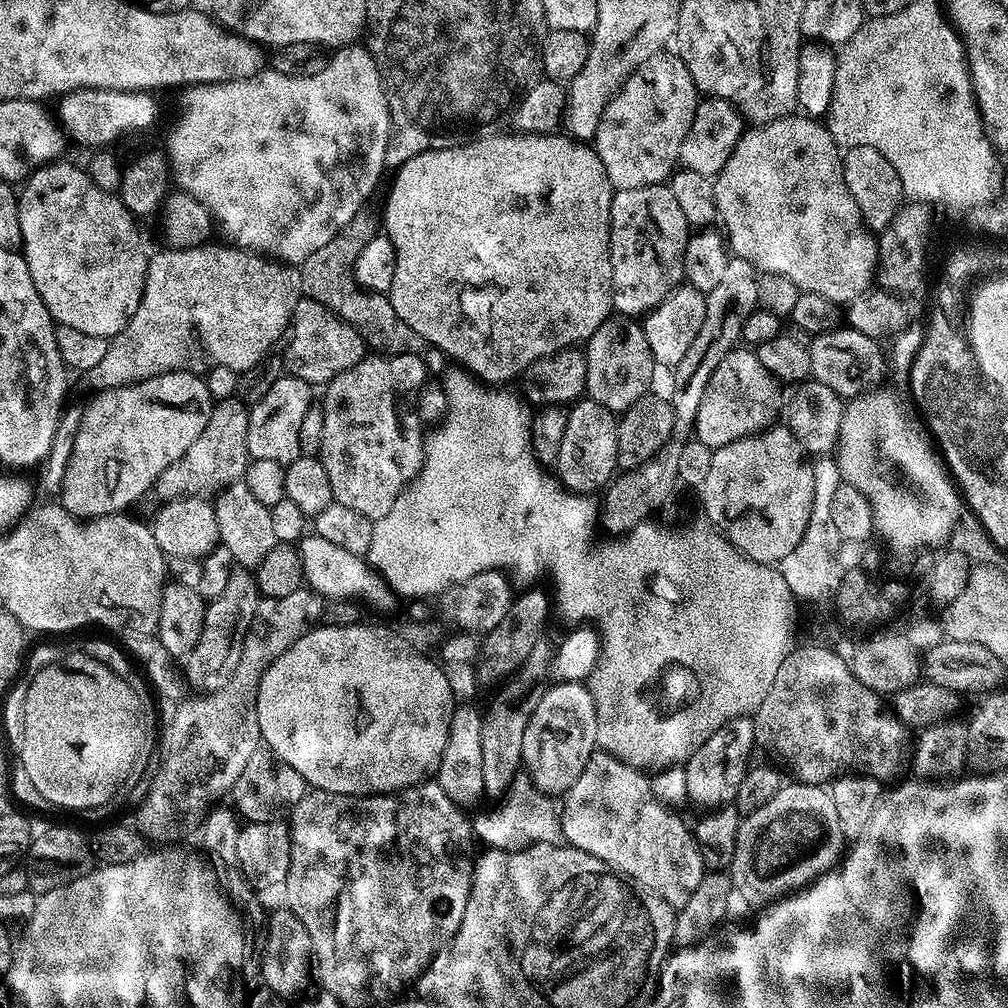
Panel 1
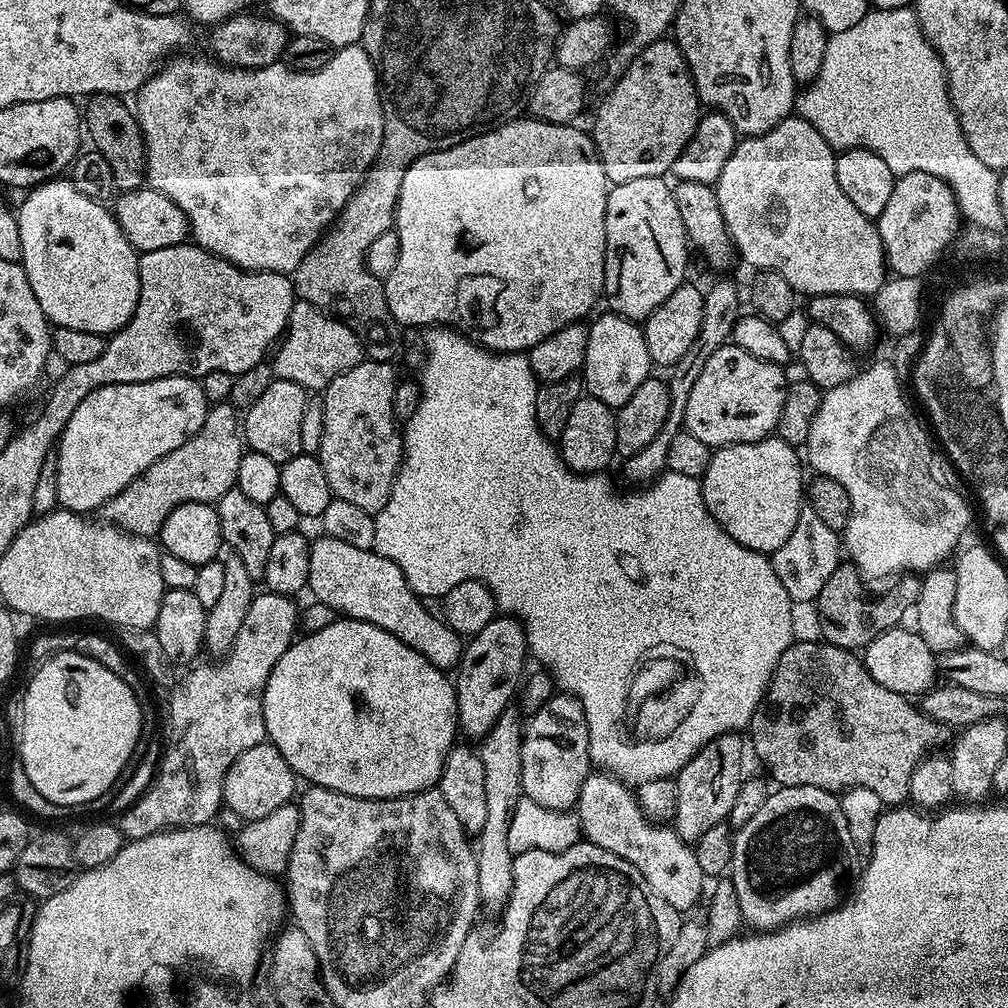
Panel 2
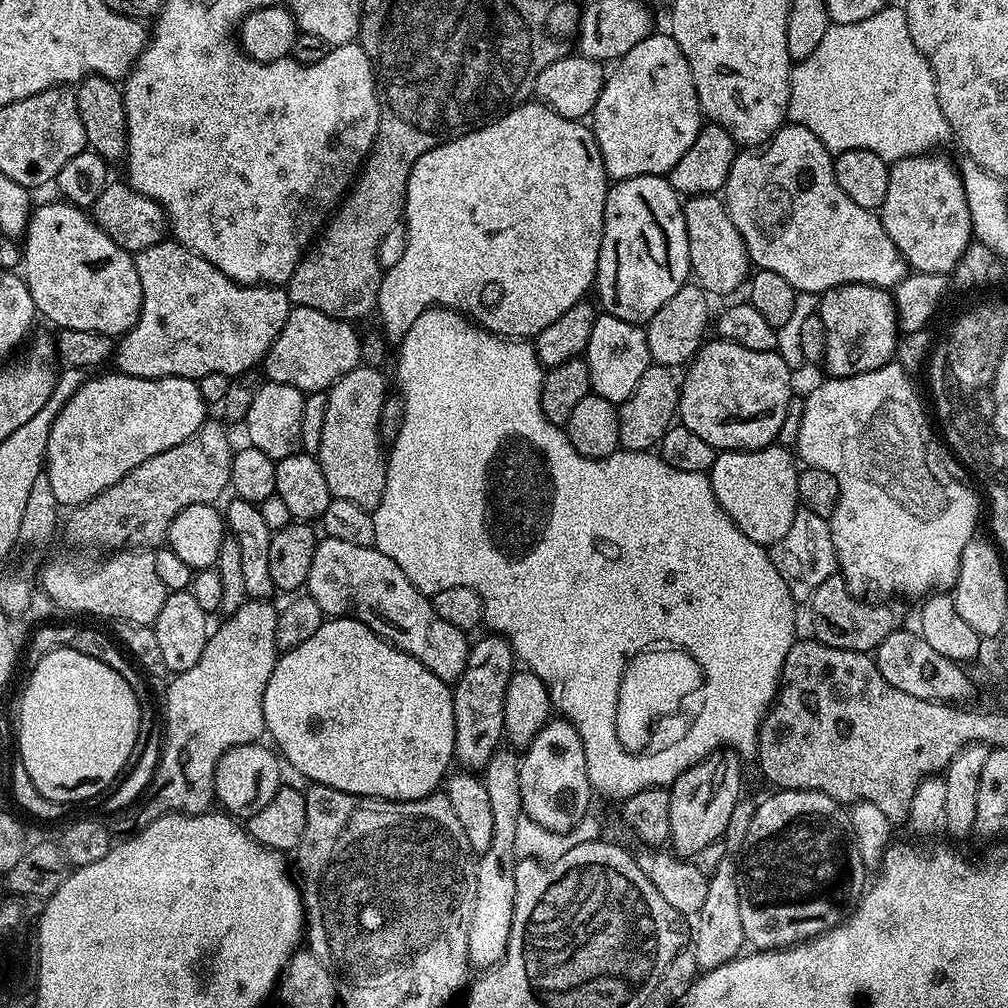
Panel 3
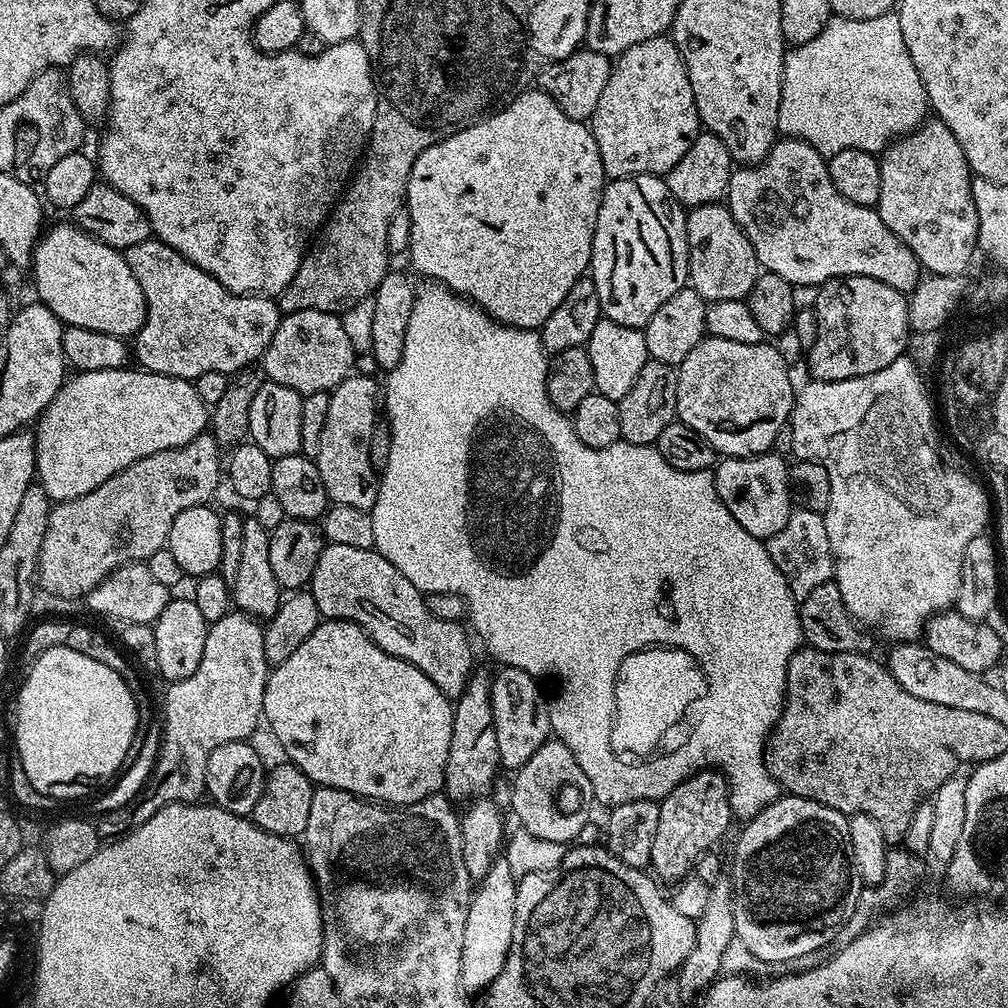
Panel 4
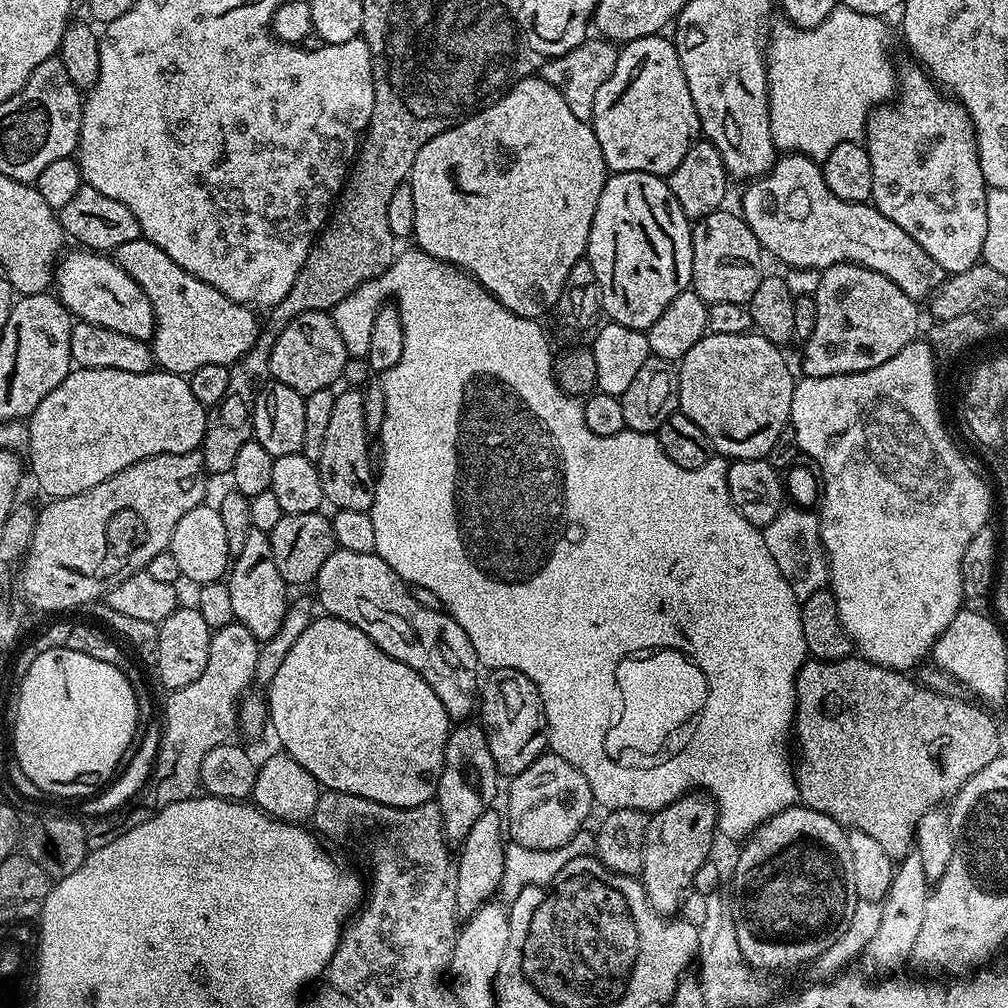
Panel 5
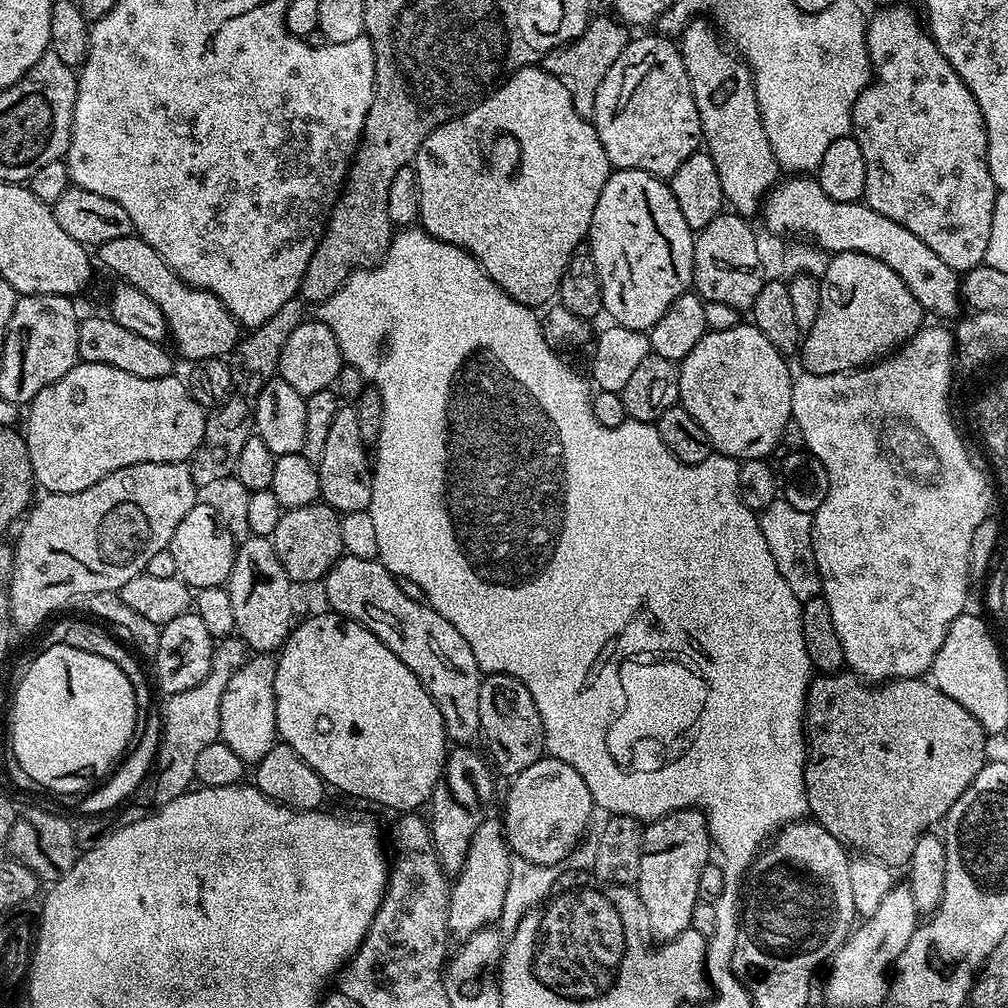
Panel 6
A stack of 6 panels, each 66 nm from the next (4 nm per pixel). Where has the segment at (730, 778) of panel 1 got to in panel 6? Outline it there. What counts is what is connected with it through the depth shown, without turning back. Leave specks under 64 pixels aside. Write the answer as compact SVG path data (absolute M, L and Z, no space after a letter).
M683 808L677 812L671 812L651 821L644 829L644 841L642 842L642 862L638 862L638 878L635 889L640 893L640 906L646 928L649 933L657 936L657 941L672 940L678 934L682 934L692 926L694 906L700 900L698 890L698 877L702 870L710 863L710 837L708 835L708 823L704 813L698 808Z

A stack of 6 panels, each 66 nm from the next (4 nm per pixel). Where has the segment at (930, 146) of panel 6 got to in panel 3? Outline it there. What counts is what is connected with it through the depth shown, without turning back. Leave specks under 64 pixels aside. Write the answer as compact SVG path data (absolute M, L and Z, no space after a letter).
M940 154L911 156L888 169L886 198L878 215L912 272L951 273L974 240L970 206L957 165Z

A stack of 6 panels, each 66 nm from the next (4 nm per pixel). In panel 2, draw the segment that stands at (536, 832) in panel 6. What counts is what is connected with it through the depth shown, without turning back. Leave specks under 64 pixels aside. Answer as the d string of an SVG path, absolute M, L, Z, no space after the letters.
M553 694L531 713L524 725L522 746L523 795L546 806L546 810L567 812L575 809L582 782L590 771L590 738L586 714L575 696Z

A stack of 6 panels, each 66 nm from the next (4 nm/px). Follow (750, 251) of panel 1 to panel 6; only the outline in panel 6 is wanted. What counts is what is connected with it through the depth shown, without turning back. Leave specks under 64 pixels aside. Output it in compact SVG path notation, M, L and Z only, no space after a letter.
M792 174L784 179L768 193L762 204L764 224L774 235L809 236L813 240L809 241L817 249L829 254L857 252L870 255L890 266L902 278L925 313L937 312L940 316L954 316L953 318L961 315L961 273L946 266L946 262L942 262L942 258L938 258L938 254L934 254L934 250L930 250L922 238L910 234L904 224L880 216L864 202L834 202L834 198L824 193L819 180L811 175Z

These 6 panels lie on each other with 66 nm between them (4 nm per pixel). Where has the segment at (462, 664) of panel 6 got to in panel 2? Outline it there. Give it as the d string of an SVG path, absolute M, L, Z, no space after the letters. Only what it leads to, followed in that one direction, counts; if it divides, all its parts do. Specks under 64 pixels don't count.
M321 535L311 541L310 578L307 591L315 599L330 606L341 617L365 620L406 642L443 672L455 669L463 656L463 641L455 630L441 618L428 612L423 599L412 591L402 570L372 548L350 546L338 538Z

